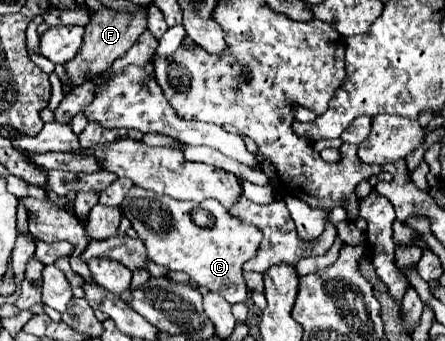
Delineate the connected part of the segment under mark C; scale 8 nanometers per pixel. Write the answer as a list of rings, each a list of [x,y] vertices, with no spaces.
[[[132,187],[122,201],[126,217],[142,239],[148,259],[170,271],[184,271],[200,287],[222,295],[230,305],[248,299],[248,287],[242,277],[242,265],[254,257],[262,241],[262,233],[248,223],[232,217],[218,201],[208,199],[200,205],[190,201],[174,201],[158,197],[140,187]]]

